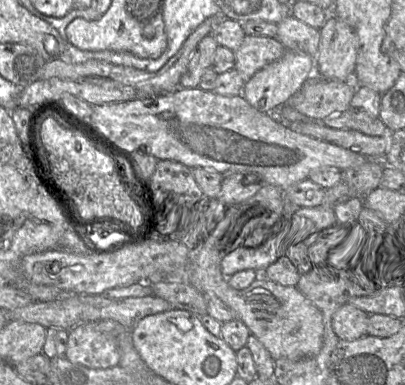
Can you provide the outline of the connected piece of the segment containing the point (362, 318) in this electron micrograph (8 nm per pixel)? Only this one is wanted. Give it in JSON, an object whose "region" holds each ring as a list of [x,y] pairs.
{"region":[[[346,303],[333,314],[332,328],[340,340],[353,341],[368,334],[368,319],[368,313]]]}

